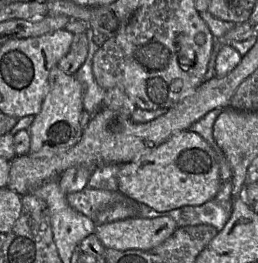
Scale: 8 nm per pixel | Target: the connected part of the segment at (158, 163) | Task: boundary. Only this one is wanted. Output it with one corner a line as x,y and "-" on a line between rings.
184,130
121,164
118,190
137,203
156,211
170,211
186,205
202,205
215,198
220,188
220,166
216,152
197,133

